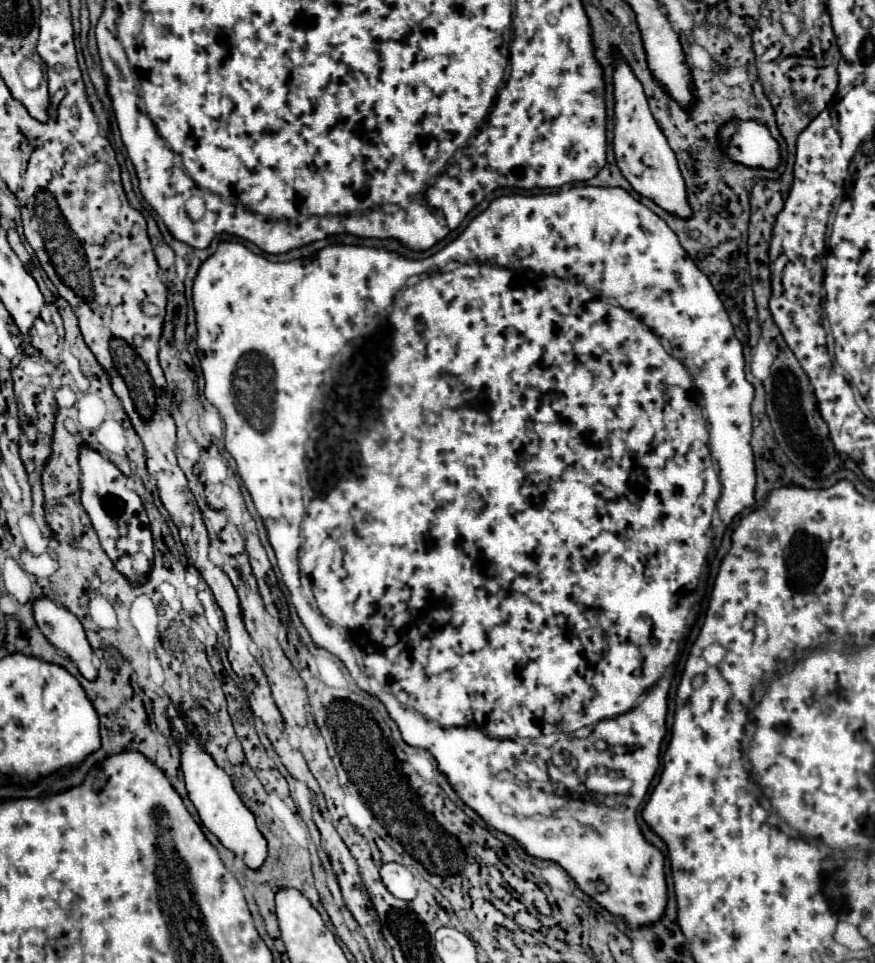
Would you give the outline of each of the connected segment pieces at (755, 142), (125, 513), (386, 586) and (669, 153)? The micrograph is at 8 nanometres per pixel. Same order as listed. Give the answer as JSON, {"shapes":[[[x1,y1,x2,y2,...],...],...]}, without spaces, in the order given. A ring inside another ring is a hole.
{"shapes":[[[755,120,741,122,737,134,725,140,725,150,731,160,743,162,745,166,777,168,779,164,779,144,771,138,769,130]],[[89,444,79,446,79,468,81,504,93,522,103,550,107,552,115,568,129,578,129,582,141,582,153,564,153,538,141,498,129,486,127,476]],[[573,186,573,188,567,188,567,190,537,194,537,196,521,196,521,194,517,194,517,196,501,196,497,200,493,200,485,212,481,212,477,218,473,218,471,224,465,228,463,234,459,234,443,250,439,250,437,254,433,254,433,256,429,256,425,260,399,258,397,254,391,254,391,252,387,252,383,248,327,246,327,248,323,248,321,252,317,252,315,256,309,259,297,259,293,260,293,262,269,262,263,256,253,254,251,250,247,250,239,242,221,242,219,248,217,248,217,252,211,258,207,258,201,264,199,272,197,272,197,278,195,278,195,284,193,284,193,306,197,326,196,344,197,348,199,348,197,356,201,370,203,370,203,376,205,376,205,398,207,398,207,402,211,402,221,412,221,416,225,420,225,448,233,456,233,460,237,462,237,472,239,472,245,488,249,490,249,494,251,494,251,498,255,502,257,512,265,520,267,534,271,536,271,546,273,546,273,550,277,554,277,560,279,560,282,581,288,588,291,595,291,602,302,624,308,630,311,638,313,638,313,642,319,648,325,648,331,654,335,654,349,670,351,670,351,662,347,664,347,652,351,652,351,646,357,646,361,652,367,654,367,662,361,668,361,672,365,674,365,682,359,682,359,686,365,686,361,690,369,692,371,696,377,696,385,704,389,716,397,722,397,726,401,730,401,736,403,736,403,740,409,746,425,748,425,750,429,750,435,756,439,770,447,776,447,780,453,786,453,790,457,792,457,796,469,808,473,808,491,828,495,828,499,832,505,832,511,838,515,838,527,850,529,856,535,856,535,858,541,858,541,860,551,860,551,862,557,862,559,866,563,866,567,870,567,874,577,882,577,886,585,894,589,894,591,898,595,898,611,914,623,916,627,920,629,928,639,928,643,924,659,920,663,916,663,910,665,910,665,904,667,904,667,886,665,886,665,870,663,870,665,858,663,858,663,854,661,854,659,848,655,848,653,844,649,844,647,840,643,840,641,828,637,824,637,810,643,804,643,800,647,796,647,790,649,790,649,784,651,784,651,780,653,780,653,776,655,776,655,772,659,768,659,750,661,750,661,742,663,742,663,738,667,734,665,720,668,710,667,698,671,679,669,677,661,678,661,676,678,658,679,640,683,638,683,632,687,628,687,614,689,614,689,610,693,606,693,600,691,600,689,594,697,586,697,580,699,580,700,575,704,571,707,555,712,547,713,532,711,532,711,520,713,520,713,512,715,512,717,500,719,500,717,512,719,512,719,517,725,528,731,524,731,520,737,514,741,514,745,508,751,508,755,504,755,464,753,464,753,450,751,450,751,444,749,444,749,440,751,440,753,386,745,380,743,348,741,348,741,342,735,338,733,326,729,322,729,316,725,312,725,306,723,306,721,298,717,296,717,292,711,286,709,278,695,266,695,262,683,250,683,246,679,244,679,238,675,236,675,232,655,212,651,212,645,204,641,204,639,200,635,200,627,190,619,190,619,188],[449,260,457,260,457,262,463,262,463,264,459,268,451,270,451,272,433,272,433,270,443,268,443,264,449,262],[425,272,431,272,431,274,427,278,419,280,417,284,405,288,401,292,401,296,395,298,395,294,407,284,407,280,411,276,419,276,419,274,425,274],[589,288,601,290,605,294,605,298,615,298,619,302,619,306,607,304,605,300,601,300,599,296,595,296,593,292,589,292],[391,302,393,302,393,310,388,313,387,318,383,318,383,324,377,324,371,334,357,338,361,334,360,330,363,330,375,318,381,317,382,314,389,310],[659,336,665,338,665,340,669,340,671,354,661,346],[699,405,704,406,703,411,707,414,709,432,707,432,707,422,703,418,703,412,701,412,701,406],[583,726,595,726,595,736,597,738,603,738,609,744,619,744,619,746,627,748,625,754,613,754,611,760,609,760,609,764,607,764,607,768,621,770,625,778,633,780,633,786,631,786,629,794,625,796,625,800,615,807,607,807,604,804,580,800,578,803,580,806,578,806,578,810,575,810,575,803,570,802,565,797,559,796,556,793,549,794,541,792,541,790,535,790,535,788,529,788,529,786,523,786,523,775,531,775,532,765,541,769,538,770,541,773,536,772,533,775,540,776,542,773,546,773,547,775,548,762,539,760,536,745,529,746,525,752,525,746,521,742,507,740,507,738,537,738,541,734,553,734,553,732,555,734,561,734,561,732,563,734,571,734,571,732,575,732,577,728,583,728]],[[617,62,615,66,615,158,617,166,627,178,627,182,633,186,633,190,645,198,651,198,655,204,659,204,663,210,677,218,691,218,693,210,687,198,687,188,681,176,681,170,677,166,677,158,673,150,667,146,667,140,663,138,663,132,659,130,649,106,647,98,643,94,641,82,623,66,623,62]]]}

